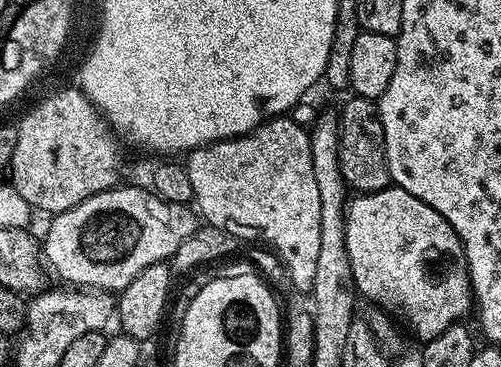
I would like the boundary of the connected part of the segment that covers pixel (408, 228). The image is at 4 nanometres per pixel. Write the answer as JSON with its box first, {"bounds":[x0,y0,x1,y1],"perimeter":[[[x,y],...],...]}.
{"bounds":[346,184,471,340],"perimeter":[[[391,184],[371,194],[351,197],[346,208],[346,247],[357,293],[370,302],[379,302],[383,311],[399,314],[421,340],[440,336],[444,328],[465,319],[462,317],[469,310],[471,313],[470,273],[460,236],[436,208],[416,200],[412,192]]]}

